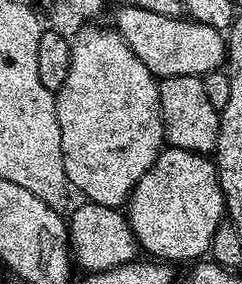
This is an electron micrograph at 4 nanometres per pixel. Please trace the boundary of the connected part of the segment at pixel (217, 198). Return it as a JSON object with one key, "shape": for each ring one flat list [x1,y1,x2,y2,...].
{"shape":[[171,146,165,147,153,162,153,166,136,184,126,203,128,223,137,236,139,245,144,248,149,257,160,262,172,260,188,260,196,262,209,255,214,238,214,230,225,223,226,209,220,179,216,173,215,159,202,152,191,152]]}

